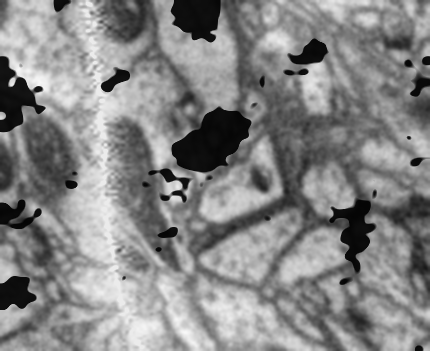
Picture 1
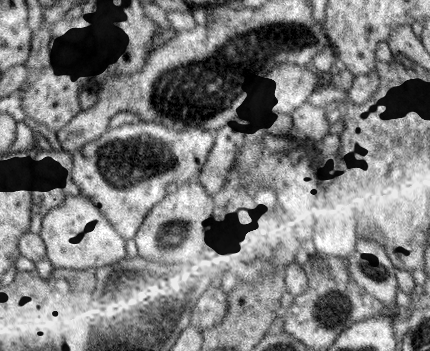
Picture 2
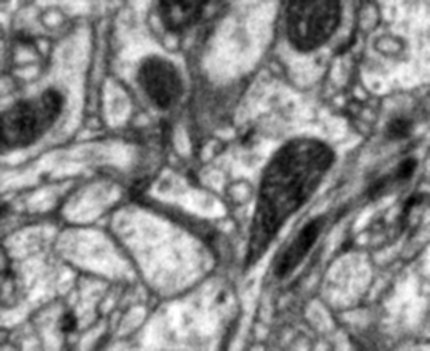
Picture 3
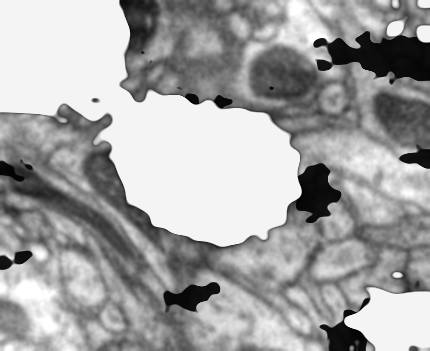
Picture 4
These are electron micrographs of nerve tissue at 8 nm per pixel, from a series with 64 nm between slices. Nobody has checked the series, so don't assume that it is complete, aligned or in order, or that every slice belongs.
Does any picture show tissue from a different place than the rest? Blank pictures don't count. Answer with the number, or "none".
2

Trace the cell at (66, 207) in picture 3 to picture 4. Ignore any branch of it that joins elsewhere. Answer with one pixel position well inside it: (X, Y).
(337, 222)

